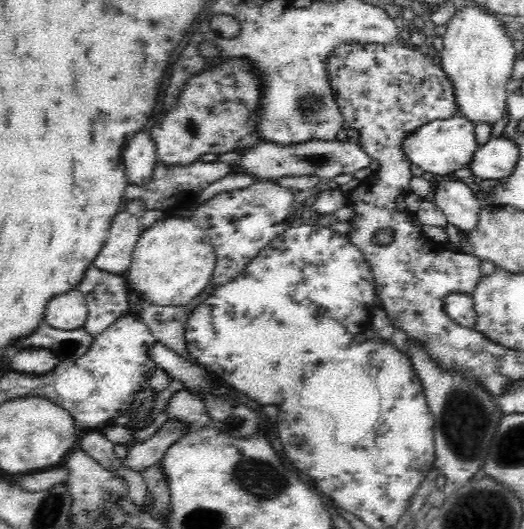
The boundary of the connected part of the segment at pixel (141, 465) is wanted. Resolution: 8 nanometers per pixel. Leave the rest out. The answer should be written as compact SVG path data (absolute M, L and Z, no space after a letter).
M168 419L151 438L130 446L126 457L121 459L121 464L128 469L142 472L159 463L170 445L186 432L187 425L183 427L183 423Z

